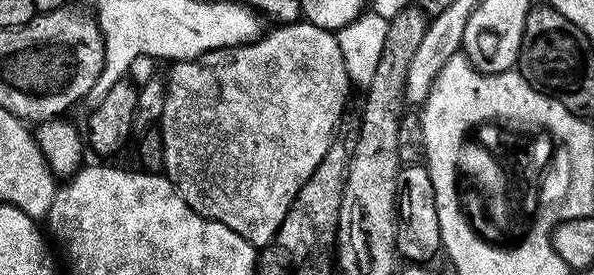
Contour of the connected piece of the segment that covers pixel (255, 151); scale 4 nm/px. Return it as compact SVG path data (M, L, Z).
M307 21L276 25L273 28L269 35L268 32L261 34L260 38L252 43L245 43L239 47L222 47L219 51L207 51L199 59L173 62L172 72L166 75L165 104L162 105L162 117L158 124L164 154L163 174L174 184L186 205L190 205L190 209L194 209L210 221L218 221L234 229L234 233L246 237L246 241L250 241L257 249L264 248L275 237L278 225L282 225L290 205L294 205L294 197L298 197L298 189L306 185L310 173L314 173L322 157L326 157L337 124L346 111L344 98L348 95L348 87L350 88L350 80L342 61L342 51L338 49L338 41L333 32Z

